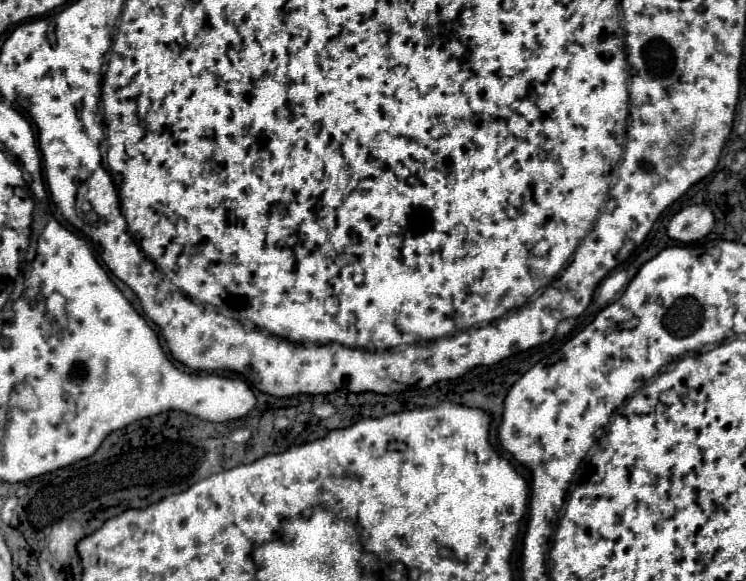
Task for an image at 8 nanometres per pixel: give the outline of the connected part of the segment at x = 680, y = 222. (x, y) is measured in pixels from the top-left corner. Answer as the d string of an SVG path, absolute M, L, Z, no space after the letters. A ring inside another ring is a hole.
M690 205L676 213L668 223L668 235L680 243L704 239L714 227L714 215L706 205Z

